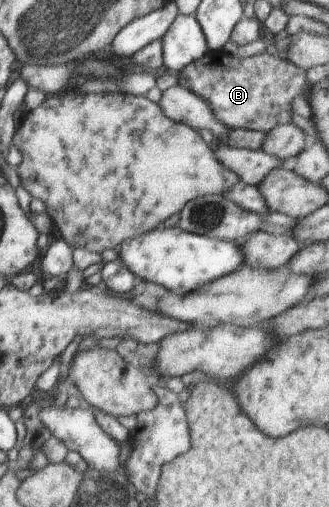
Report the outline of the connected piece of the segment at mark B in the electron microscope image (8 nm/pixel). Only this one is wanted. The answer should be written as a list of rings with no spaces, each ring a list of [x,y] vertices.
[[[210,50],[200,61],[186,66],[177,75],[178,83],[206,99],[216,117],[230,130],[253,129],[268,132],[279,125],[292,123],[293,101],[301,95],[308,96],[312,86],[308,81],[306,70],[300,69],[288,58],[271,56],[267,52],[250,58],[233,58],[224,51]]]

